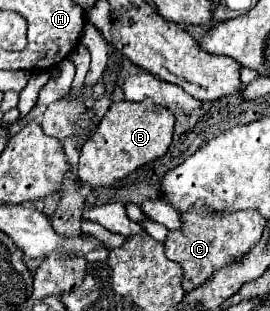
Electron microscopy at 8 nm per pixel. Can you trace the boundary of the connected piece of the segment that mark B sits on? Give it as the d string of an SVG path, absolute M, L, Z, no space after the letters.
M154 101L112 103L94 135L80 149L80 181L90 187L106 187L136 171L138 167L162 157L172 143L174 121L174 113L168 107L156 105Z

